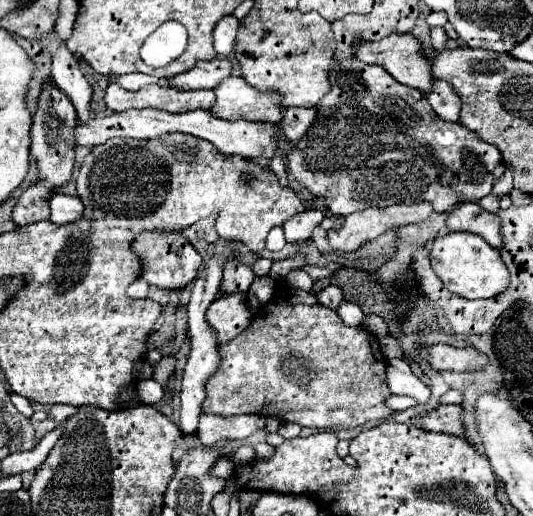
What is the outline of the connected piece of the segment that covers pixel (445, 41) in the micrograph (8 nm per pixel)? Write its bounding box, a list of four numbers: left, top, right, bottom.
[431,27,459,51]

